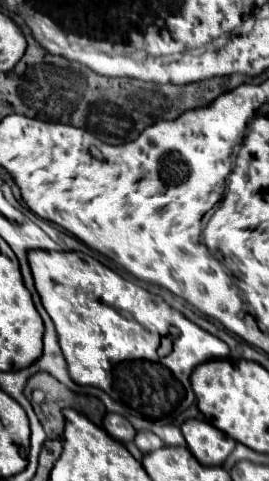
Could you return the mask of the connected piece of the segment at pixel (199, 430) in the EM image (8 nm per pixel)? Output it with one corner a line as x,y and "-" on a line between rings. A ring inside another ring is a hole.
187,419
181,425
189,451
201,465
223,465
237,441
207,421

